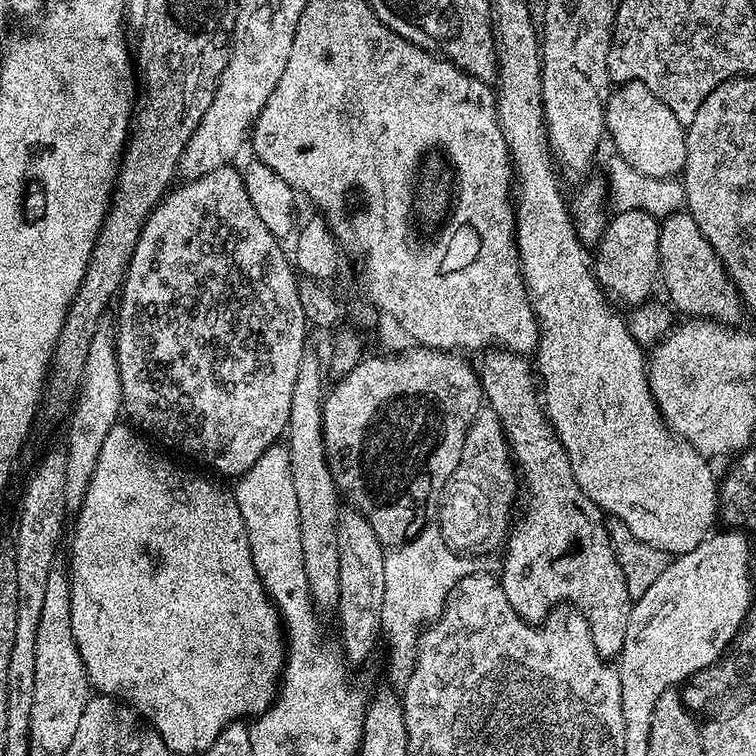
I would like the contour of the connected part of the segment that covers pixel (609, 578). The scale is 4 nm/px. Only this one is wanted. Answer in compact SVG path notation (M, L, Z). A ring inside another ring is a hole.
M493 347L491 350L485 351L483 356L484 365L479 365L478 368L480 388L484 392L484 400L486 401L487 407L494 410L494 414L500 420L500 425L504 431L504 437L508 440L508 448L512 452L512 459L518 469L519 479L522 481L522 504L524 500L524 509L522 509L521 512L519 509L518 515L515 517L514 523L507 533L507 536L509 535L508 553L504 556L504 573L499 573L498 576L502 590L506 594L506 602L510 602L510 606L514 608L514 614L518 614L528 624L537 626L543 624L544 621L552 615L554 610L559 609L564 605L571 606L575 611L580 612L581 615L584 616L585 622L588 623L592 641L598 650L598 654L605 658L619 657L620 652L623 650L623 643L626 639L627 622L630 620L634 601L626 590L626 578L622 578L622 566L618 566L618 558L614 554L612 543L608 537L608 526L605 513L586 493L584 493L582 486L578 486L578 482L574 478L574 470L570 466L570 458L566 454L562 442L556 437L556 431L552 429L552 423L548 421L548 415L544 413L544 406L541 397L538 395L538 380L534 375L534 368L530 363L529 357L518 352L508 352L504 348L498 347Z

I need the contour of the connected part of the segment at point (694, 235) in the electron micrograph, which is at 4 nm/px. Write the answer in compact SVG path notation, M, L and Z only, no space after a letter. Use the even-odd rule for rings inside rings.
M686 210L663 217L658 238L660 259L659 279L664 280L667 299L677 313L685 312L688 318L714 320L717 324L736 326L746 309L740 299L736 283L718 258L714 246L702 234L698 222ZM672 299L672 300L671 300ZM680 311L680 312L679 312Z

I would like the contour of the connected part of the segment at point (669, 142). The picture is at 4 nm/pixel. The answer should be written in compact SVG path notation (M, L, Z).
M633 80L631 84L619 85L609 95L608 111L604 114L604 123L606 125L607 135L612 136L612 144L615 155L621 156L631 168L638 170L642 174L646 174L650 178L673 178L679 177L684 170L686 162L686 128L678 122L678 118L674 118L674 110L670 110L670 106L666 106L666 102L662 102L650 90L646 90L646 86L642 86L642 82Z

